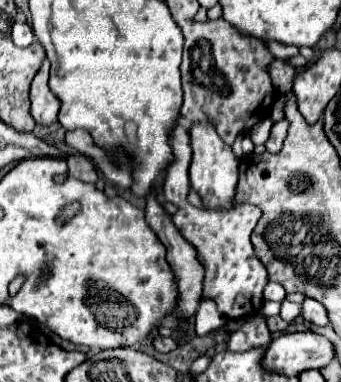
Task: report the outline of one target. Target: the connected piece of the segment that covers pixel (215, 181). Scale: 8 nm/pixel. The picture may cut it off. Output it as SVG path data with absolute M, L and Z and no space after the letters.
M196 122L190 126L190 148L192 148L192 164L190 164L190 184L202 196L204 204L210 208L232 208L232 196L238 182L238 156L232 152L228 144L224 144L212 122Z

